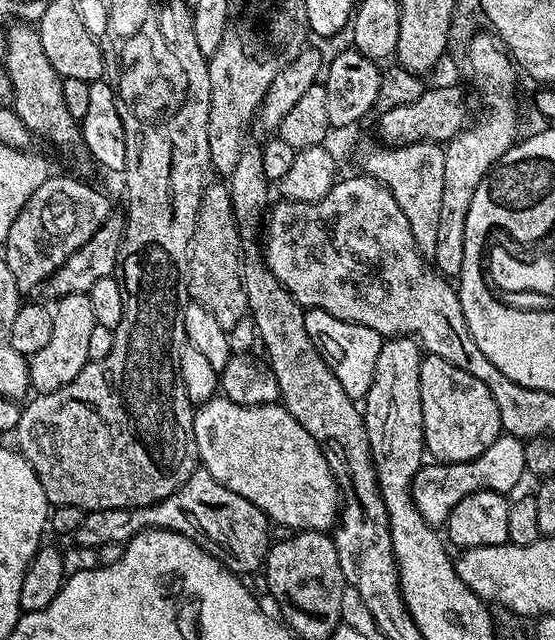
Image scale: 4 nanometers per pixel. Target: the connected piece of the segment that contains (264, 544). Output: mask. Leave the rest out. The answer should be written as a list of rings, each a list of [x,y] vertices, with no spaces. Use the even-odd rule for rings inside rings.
[[[197,470],[174,494],[157,504],[145,508],[107,508],[97,512],[85,512],[82,526],[74,534],[84,548],[95,550],[106,546],[106,542],[127,544],[140,532],[148,528],[169,528],[183,536],[189,536],[195,544],[202,546],[211,556],[237,574],[252,572],[265,563],[270,547],[270,521],[268,515],[254,502],[234,494],[234,490],[222,486],[209,472]]]

